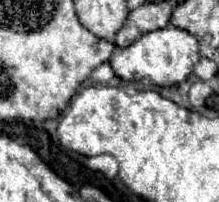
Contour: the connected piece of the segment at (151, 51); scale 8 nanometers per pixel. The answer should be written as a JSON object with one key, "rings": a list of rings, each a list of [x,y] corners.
{"rings":[[[169,25],[165,29],[145,33],[139,41],[131,43],[125,49],[117,49],[111,55],[109,63],[115,71],[115,75],[121,77],[123,81],[139,81],[139,79],[147,77],[159,87],[171,87],[171,85],[183,83],[193,73],[193,67],[199,59],[201,59],[201,55],[199,55],[197,39],[191,33]]]}

